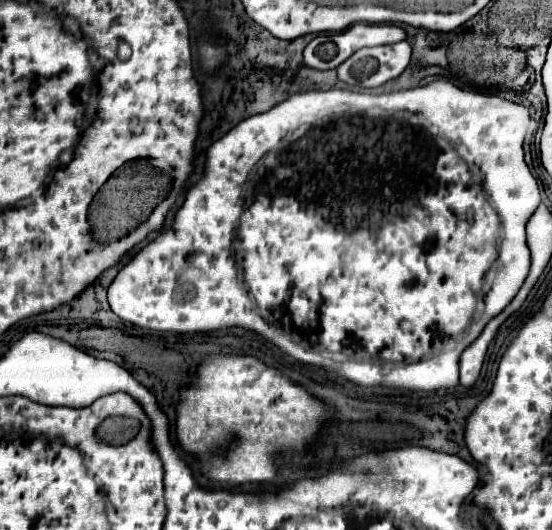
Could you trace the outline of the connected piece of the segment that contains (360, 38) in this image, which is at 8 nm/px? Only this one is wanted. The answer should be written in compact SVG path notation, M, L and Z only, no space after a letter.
M357 23L351 25L349 29L341 31L341 33L321 33L317 35L303 51L303 63L311 69L319 69L319 71L329 71L329 69L337 69L345 59L349 59L355 51L363 49L363 47L377 47L377 45L391 45L405 39L405 31L401 31L401 27L397 25L369 25L369 23Z

